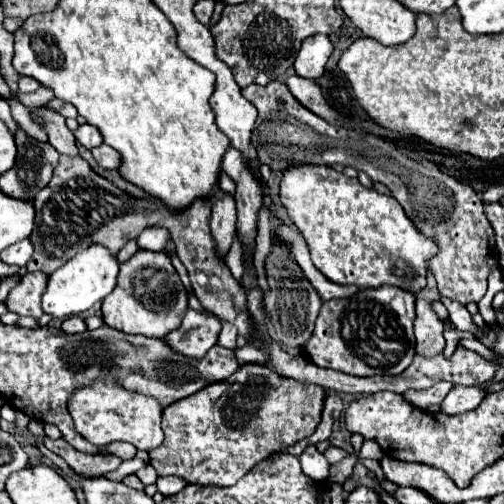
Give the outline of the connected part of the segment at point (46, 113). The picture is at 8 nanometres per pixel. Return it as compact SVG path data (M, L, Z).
M42 105L42 107L32 109L32 113L34 113L34 123L46 131L48 143L60 155L68 155L68 157L78 155L78 145L76 145L74 133L66 127L66 119L58 111L50 109L48 105Z

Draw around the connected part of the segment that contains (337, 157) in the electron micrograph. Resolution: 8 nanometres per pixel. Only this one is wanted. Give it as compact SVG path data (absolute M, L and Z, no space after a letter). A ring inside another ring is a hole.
M270 81L268 85L248 85L242 89L242 95L258 109L258 119L252 131L252 145L256 147L258 161L268 165L274 171L286 171L296 165L348 165L356 171L364 171L372 181L384 183L392 197L402 205L408 217L412 217L414 227L424 233L428 239L432 239L438 245L438 253L426 261L426 269L436 277L438 291L462 305L478 303L488 289L488 277L492 273L492 265L498 265L498 251L496 251L496 235L490 225L490 221L484 215L482 199L476 195L476 191L470 185L464 185L456 181L454 177L442 173L436 165L422 163L422 159L414 159L406 151L390 145L388 141L358 133L352 129L344 129L338 125L332 125L320 117L316 117L312 111L302 107L294 95L290 95L290 89L282 81Z

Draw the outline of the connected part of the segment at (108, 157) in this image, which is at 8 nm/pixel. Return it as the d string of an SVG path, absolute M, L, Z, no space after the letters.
M110 145L94 147L94 149L92 149L92 155L94 155L94 159L96 159L102 167L106 167L106 169L118 169L120 163L122 163L120 153L118 153L114 147L110 147Z

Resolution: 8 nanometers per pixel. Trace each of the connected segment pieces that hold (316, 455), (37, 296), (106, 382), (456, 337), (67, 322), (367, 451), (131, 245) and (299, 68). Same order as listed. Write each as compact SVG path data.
M308 445L304 449L304 453L300 455L300 463L302 463L302 471L306 475L310 475L312 479L318 481L326 481L328 479L328 461L326 457L316 449L316 445Z
M42 271L26 273L16 289L6 297L6 305L10 311L18 315L40 317L42 315L42 295L46 293L48 275Z
M112 377L100 379L98 383L76 391L76 395L68 401L68 411L74 417L78 433L96 445L128 441L136 449L150 451L160 447L164 441L164 433L160 429L162 407L158 407L158 401L122 389Z
M450 320L444 324L444 338L446 339L446 347L443 351L444 356L449 359L456 350L459 341L467 337L468 339L475 339L475 336L468 331L458 330Z
M68 317L62 321L62 331L66 333L82 333L86 331L86 323L82 317Z
M366 439L364 443L362 443L362 449L358 451L358 457L370 457L370 459L382 459L382 449L378 447L378 443L374 443L372 439Z
M130 239L130 241L120 249L120 253L118 253L116 257L118 257L118 261L120 261L120 263L124 263L124 261L128 261L128 259L138 251L138 249L140 249L140 247L138 247L136 239Z
M312 35L310 39L304 39L294 61L296 75L306 79L318 79L324 73L330 55L332 55L332 43L326 35Z

